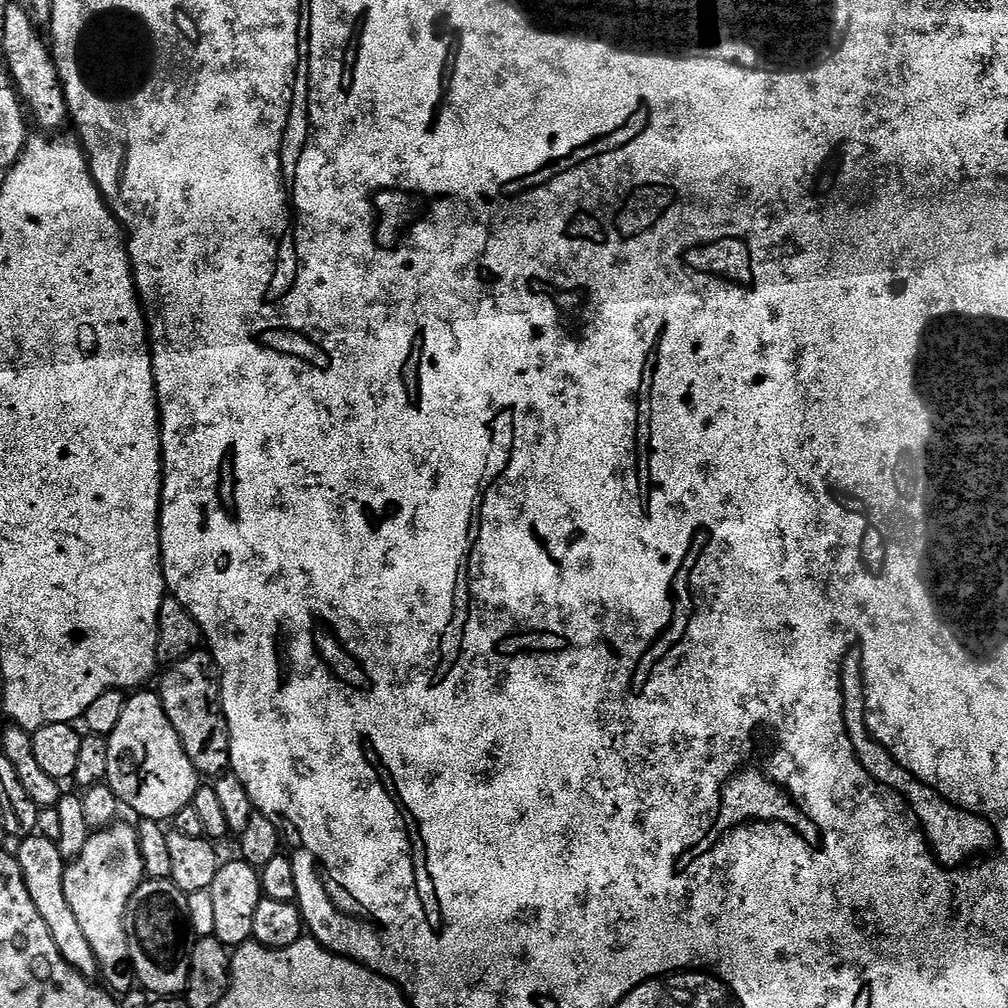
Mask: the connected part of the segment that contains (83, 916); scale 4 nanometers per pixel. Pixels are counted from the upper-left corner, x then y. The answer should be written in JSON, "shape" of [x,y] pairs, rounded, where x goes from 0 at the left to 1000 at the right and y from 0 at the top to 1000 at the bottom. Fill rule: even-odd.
{"shape":[[[112,815],[106,821],[92,824],[85,839],[81,839],[81,847],[77,847],[63,863],[65,895],[69,895],[69,903],[73,903],[73,911],[77,911],[77,919],[81,919],[81,927],[85,927],[85,935],[89,935],[89,942],[93,942],[98,967],[100,969],[103,967],[107,971],[106,979],[115,986],[129,984],[133,980],[132,965],[127,962],[122,964],[122,960],[128,955],[127,924],[123,918],[123,908],[133,883],[137,883],[137,879],[145,872],[139,842],[139,826],[132,818],[130,821],[127,817],[119,816]]]}

